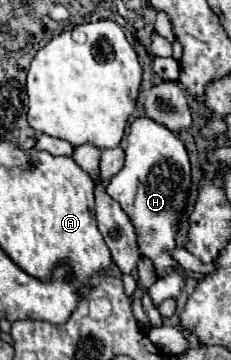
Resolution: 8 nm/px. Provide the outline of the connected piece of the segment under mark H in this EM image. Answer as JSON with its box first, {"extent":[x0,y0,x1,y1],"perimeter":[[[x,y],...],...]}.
{"extent":[106,117,190,277],"perimeter":[[[150,117],[134,119],[128,133],[126,163],[122,171],[108,183],[106,193],[122,205],[124,213],[134,223],[138,231],[140,255],[150,257],[154,261],[158,277],[180,269],[170,257],[170,251],[176,245],[174,225],[180,209],[186,207],[186,193],[190,191],[190,181],[190,161],[180,137]]]}

